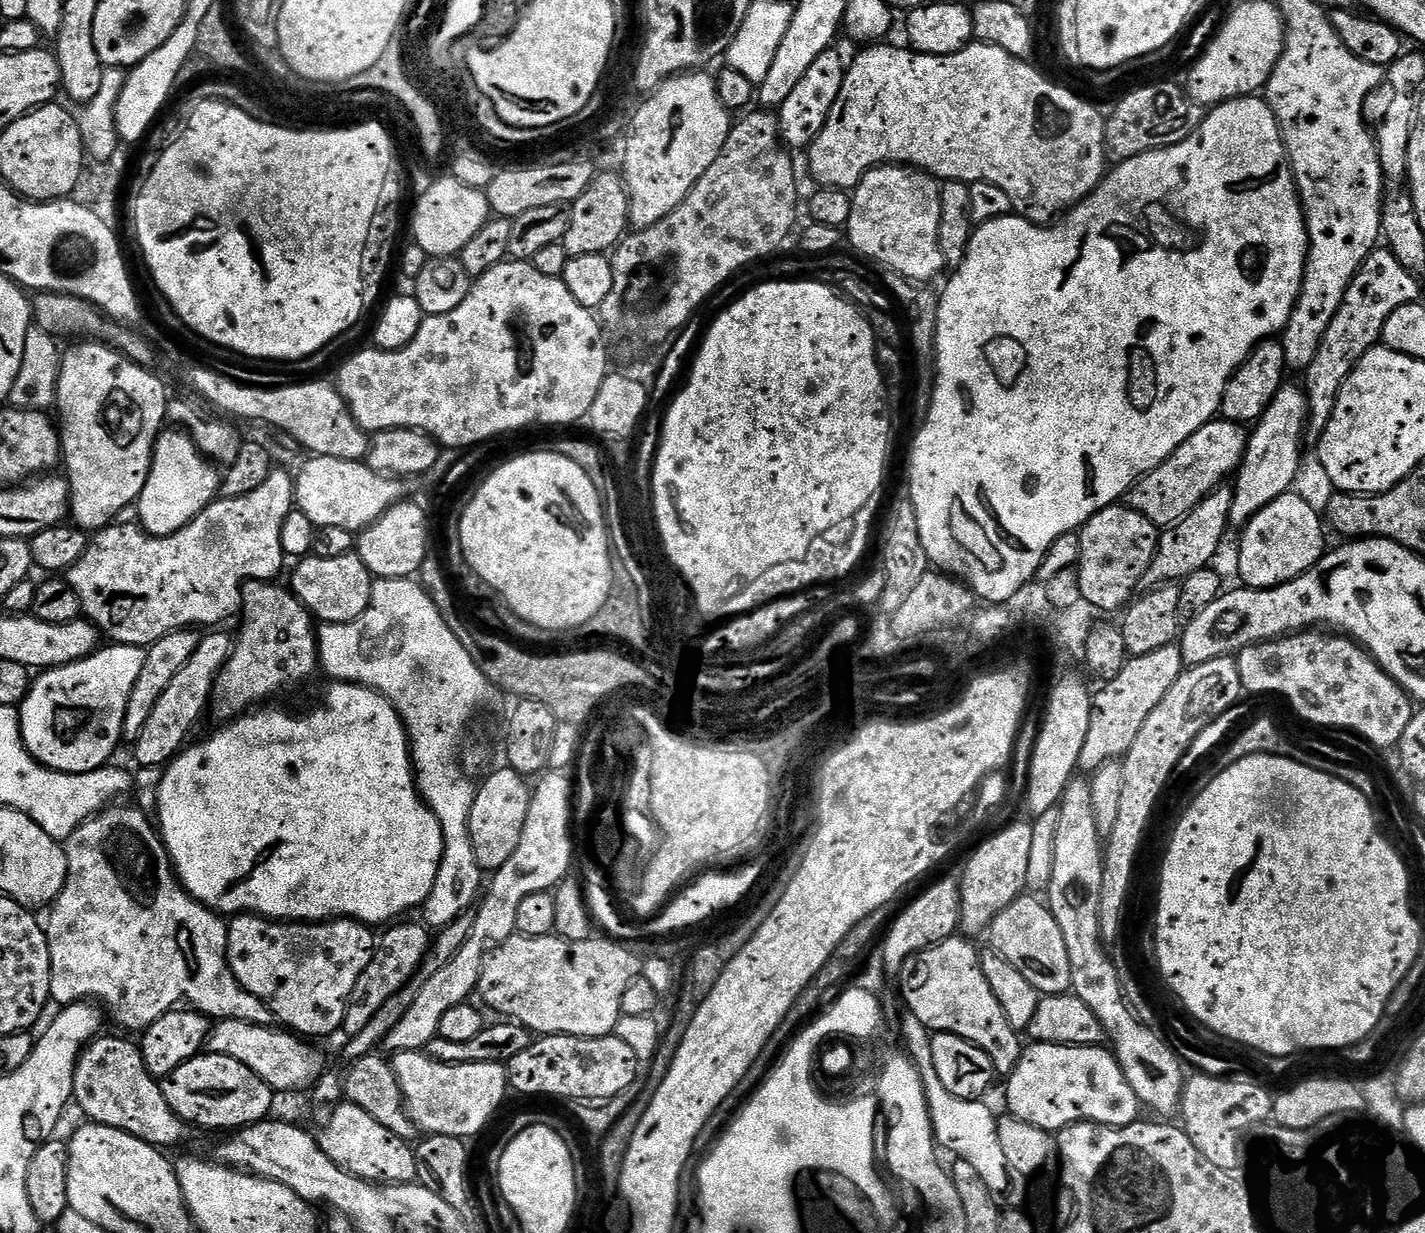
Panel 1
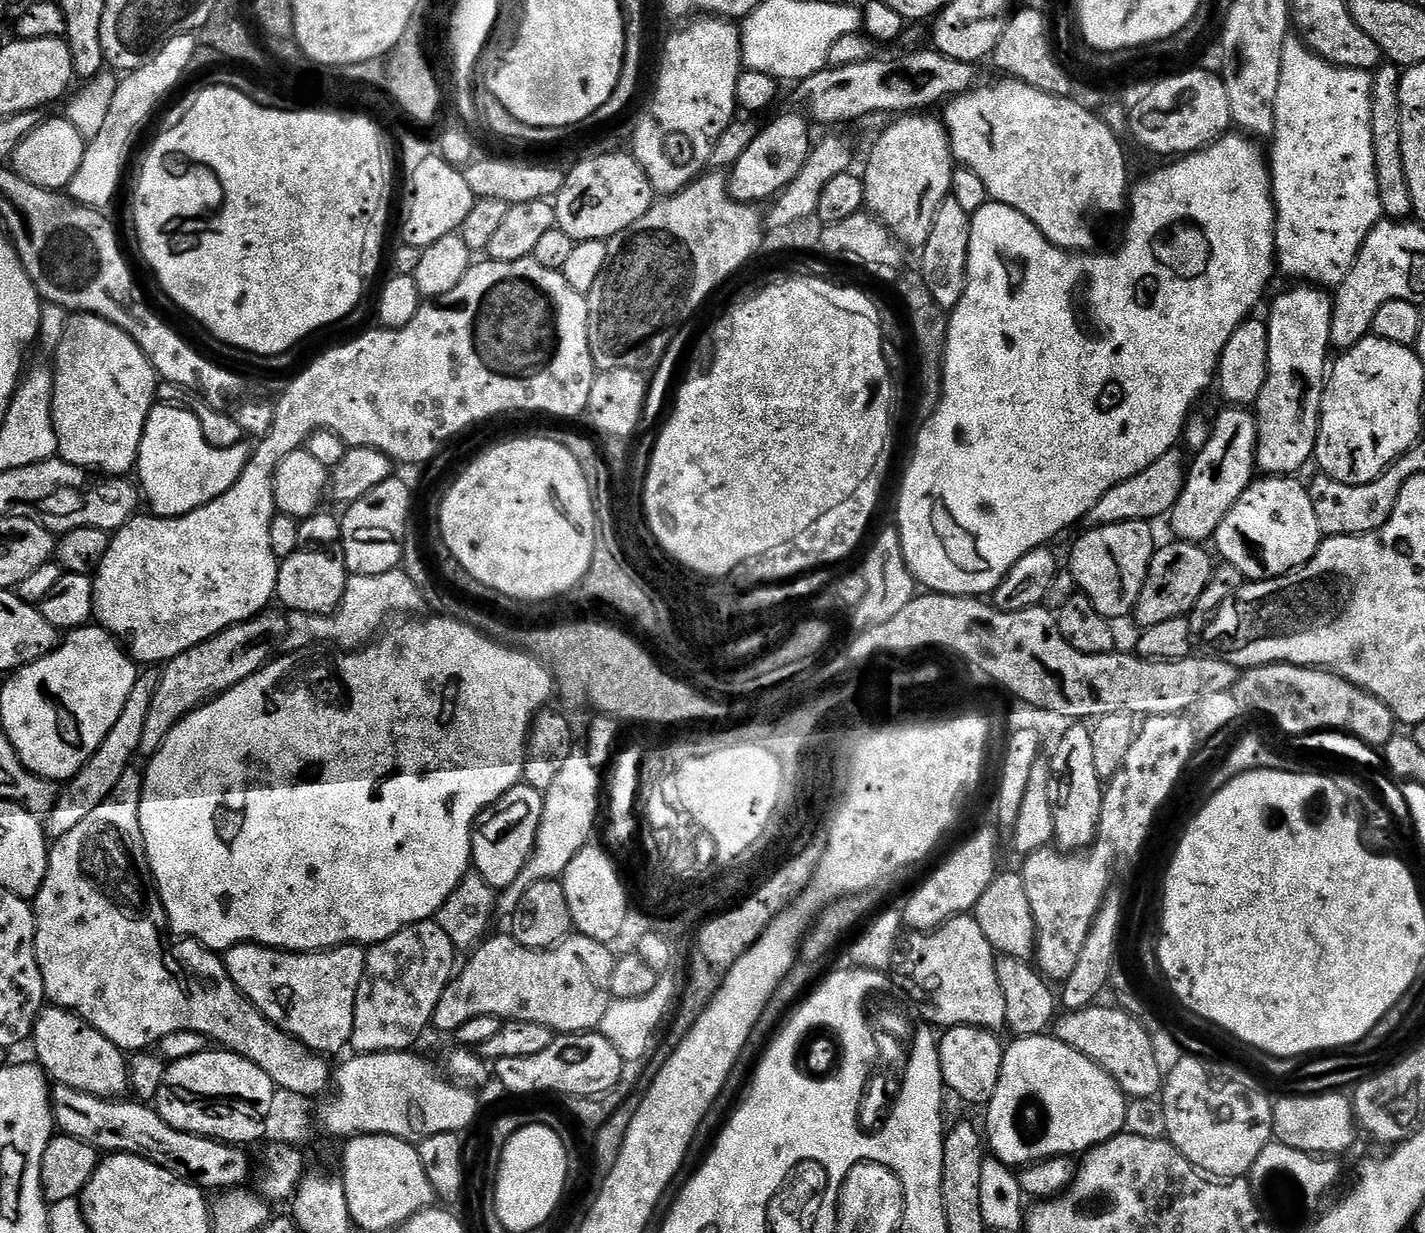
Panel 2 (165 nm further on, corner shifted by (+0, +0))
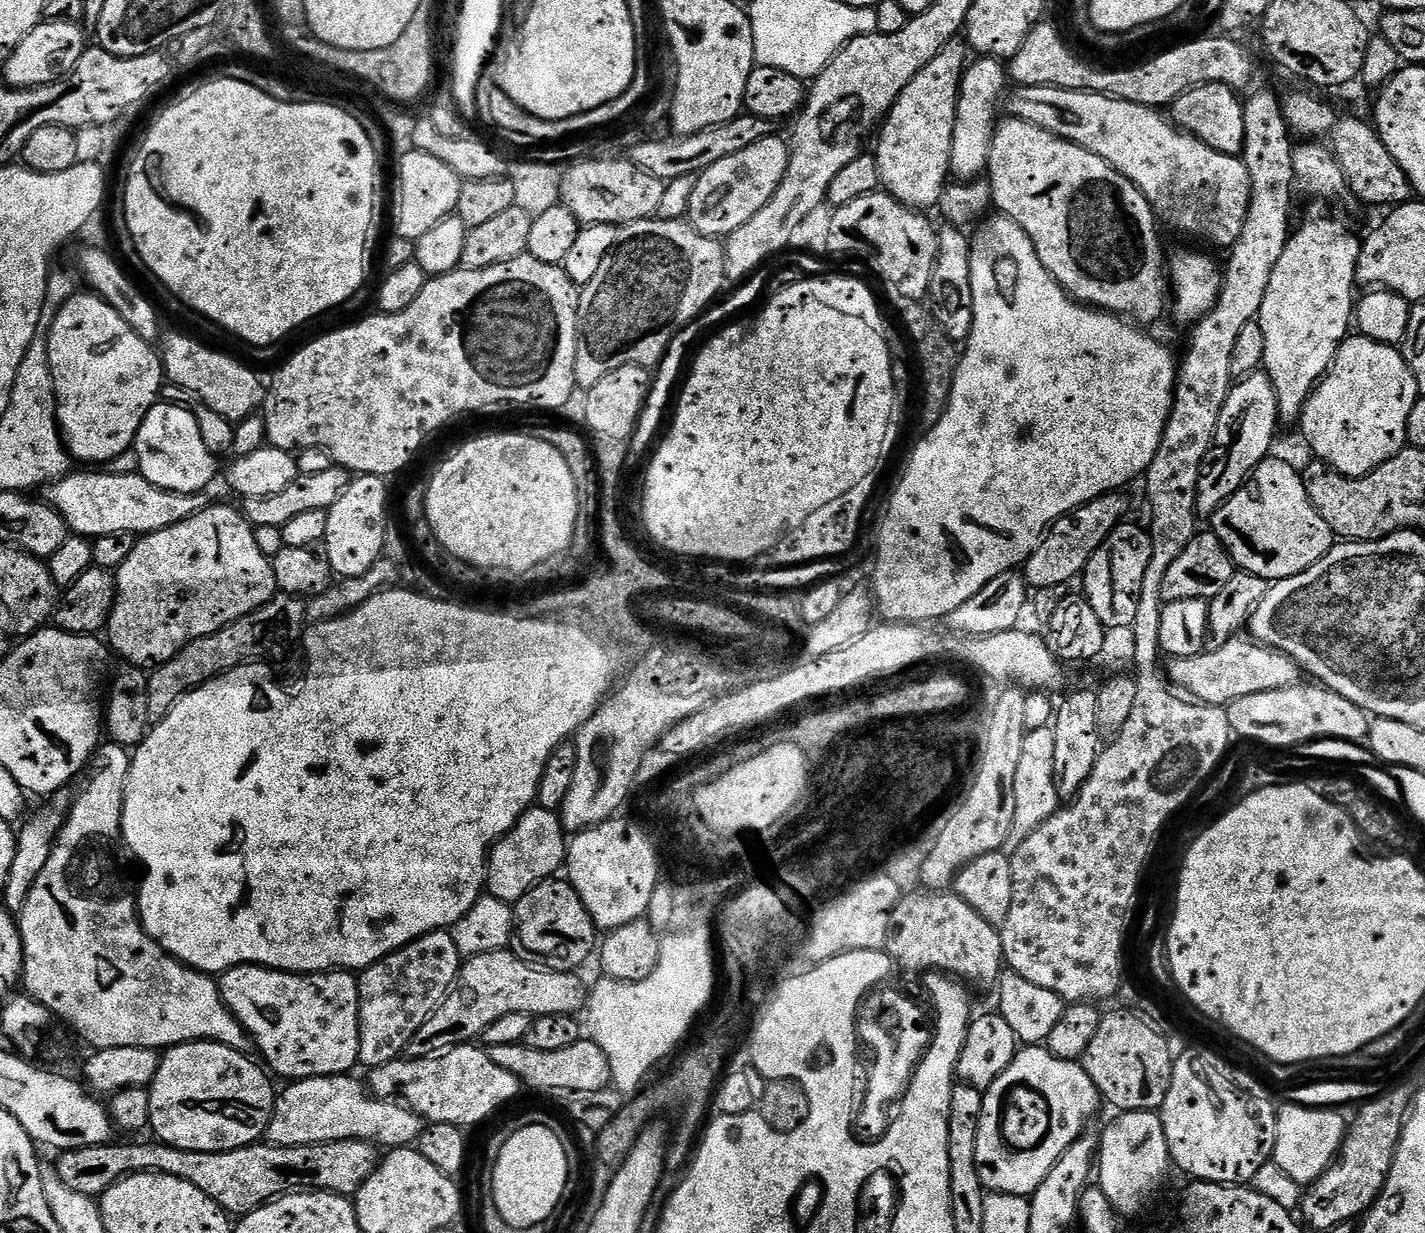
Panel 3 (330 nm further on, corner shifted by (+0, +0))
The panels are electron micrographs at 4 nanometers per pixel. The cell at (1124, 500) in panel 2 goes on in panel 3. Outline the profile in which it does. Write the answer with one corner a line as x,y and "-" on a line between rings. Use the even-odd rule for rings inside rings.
1108,492
1094,498
1072,512
1059,516
1051,528
1040,537
1038,546
1022,565
1024,579
1033,589
1046,586
1071,585
1072,579
1083,577
1084,567
1090,562
1094,550
1114,529
1125,523
1128,512
1128,500
1120,492

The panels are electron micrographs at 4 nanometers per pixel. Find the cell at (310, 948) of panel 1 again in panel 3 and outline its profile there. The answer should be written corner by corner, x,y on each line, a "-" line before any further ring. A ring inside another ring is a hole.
243,964
223,973
218,983
224,1005
243,1022
264,1055
263,1063
284,1082
343,1076
360,1064
360,981
351,971
279,972
261,964

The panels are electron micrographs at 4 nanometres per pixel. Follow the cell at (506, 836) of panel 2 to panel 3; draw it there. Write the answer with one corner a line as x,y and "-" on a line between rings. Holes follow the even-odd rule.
539,806
527,808
516,825
497,840
488,853
487,895
516,905
534,885
553,879
559,873
556,871
565,867
569,843
563,819
553,809

